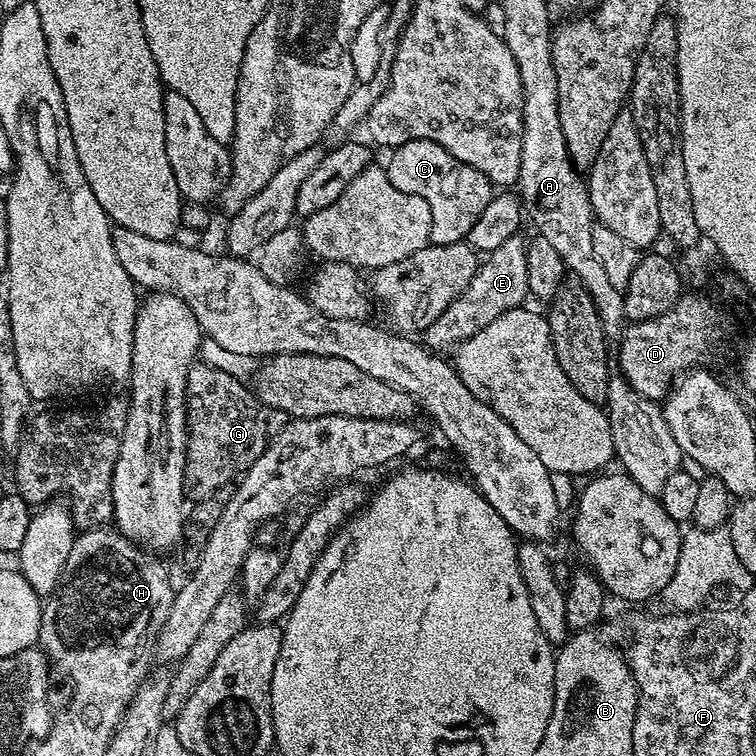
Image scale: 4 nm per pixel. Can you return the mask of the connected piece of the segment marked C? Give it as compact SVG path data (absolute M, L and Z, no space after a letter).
M411 140L402 146L391 149L392 156L386 163L390 182L406 194L421 196L432 211L433 244L459 244L467 241L470 226L478 222L486 203L484 175L469 164L456 160L442 146L429 140Z

